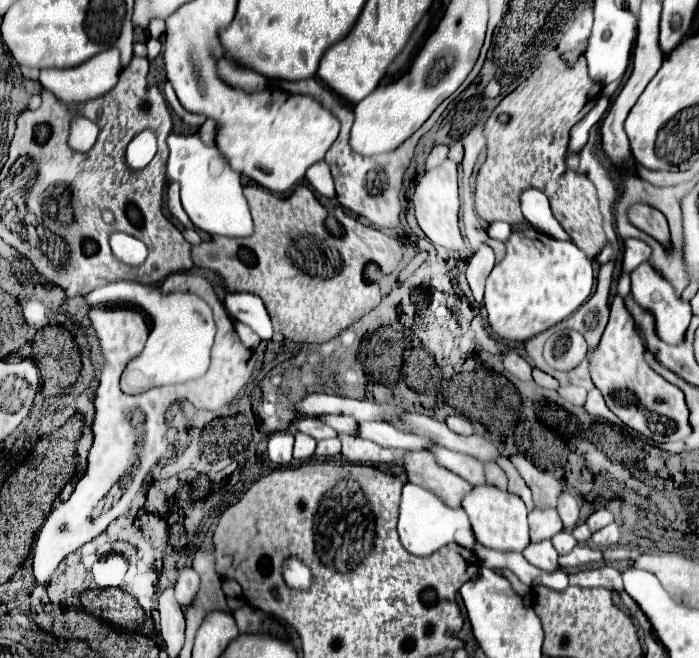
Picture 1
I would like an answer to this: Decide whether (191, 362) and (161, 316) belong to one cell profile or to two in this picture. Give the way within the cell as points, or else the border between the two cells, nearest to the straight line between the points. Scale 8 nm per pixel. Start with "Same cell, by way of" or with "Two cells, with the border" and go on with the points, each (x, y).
Same cell, by way of (183, 338)

